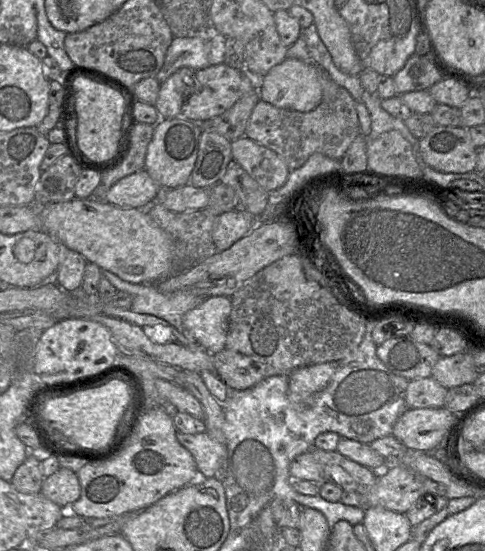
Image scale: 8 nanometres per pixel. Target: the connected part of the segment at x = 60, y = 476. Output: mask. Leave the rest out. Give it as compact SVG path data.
M60 467L55 473L44 478L40 493L60 507L69 507L81 495L77 473Z

